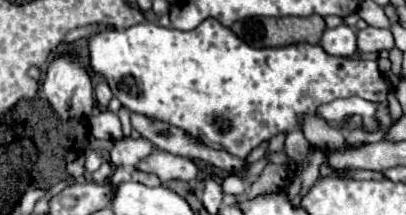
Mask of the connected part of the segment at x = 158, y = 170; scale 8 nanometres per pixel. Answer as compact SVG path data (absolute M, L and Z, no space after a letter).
M154 150L150 156L142 158L136 164L136 170L156 174L162 182L168 182L168 180L186 180L186 182L190 182L198 174L198 168L190 158L168 154L164 150Z

